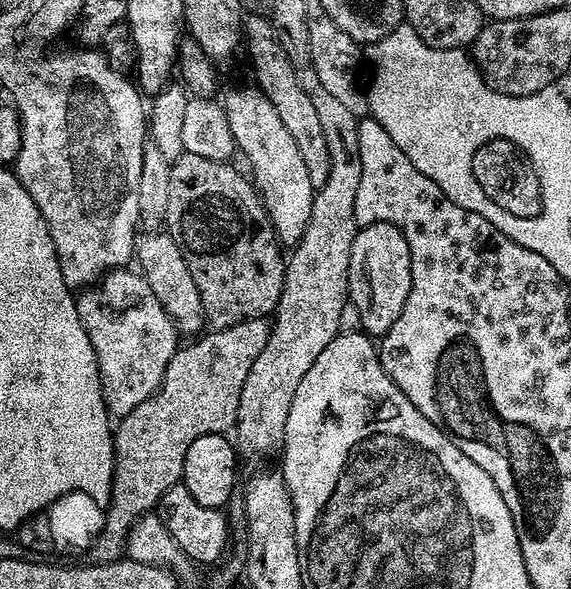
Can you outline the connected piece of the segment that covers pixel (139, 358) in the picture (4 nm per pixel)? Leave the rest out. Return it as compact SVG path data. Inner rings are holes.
M114 269L96 285L82 290L76 296L81 324L91 341L91 349L95 349L103 401L110 416L113 417L122 417L131 413L137 405L142 404L160 389L163 373L179 346L178 329L171 321L171 317L167 317L163 305L159 305L159 297L151 293L151 285L147 285L144 275L136 270L133 270L134 272L129 270Z

